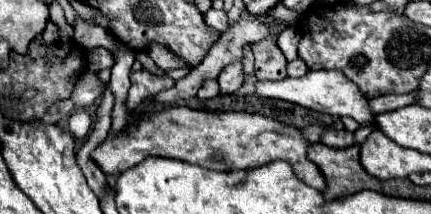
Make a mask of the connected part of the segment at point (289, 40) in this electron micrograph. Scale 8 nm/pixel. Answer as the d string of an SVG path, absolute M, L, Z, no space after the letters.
M288 27L282 35L280 35L280 39L278 39L278 47L282 49L282 53L284 53L284 57L288 59L288 61L293 61L298 57L298 43L300 43L300 31L296 29L296 27Z

